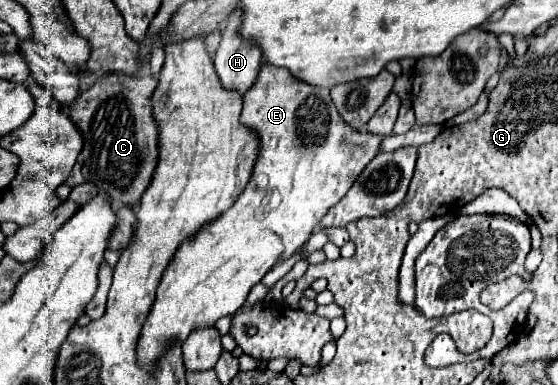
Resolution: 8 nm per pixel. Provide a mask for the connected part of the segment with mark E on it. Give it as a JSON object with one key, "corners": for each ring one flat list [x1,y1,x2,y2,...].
{"corners":[[268,63,262,65,258,79,244,93,244,109,240,119,246,127,254,127,262,141,262,151,258,163,254,165,254,175,230,211,226,211,222,219,210,223,210,227,206,227,206,231,202,231,194,243,186,243,186,247,178,251,178,259,174,259,174,263,170,263,166,269,166,275,162,277,162,283,156,291,156,301,138,341,138,363,146,369,152,369,152,365,158,361,158,355,162,355,172,339,184,341,194,327,210,327,220,317,234,313,246,301,250,289,260,283,260,279,276,263,286,261,306,243,312,229,320,223,328,209,346,195,354,179,378,155,380,143,384,141,382,135,350,129,332,103,330,89,298,81,294,75,290,75,290,71]]}

